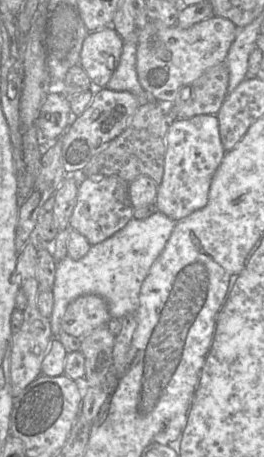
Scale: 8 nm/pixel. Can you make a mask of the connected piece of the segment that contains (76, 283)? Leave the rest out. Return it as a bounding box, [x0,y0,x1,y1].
[50,211,177,339]

